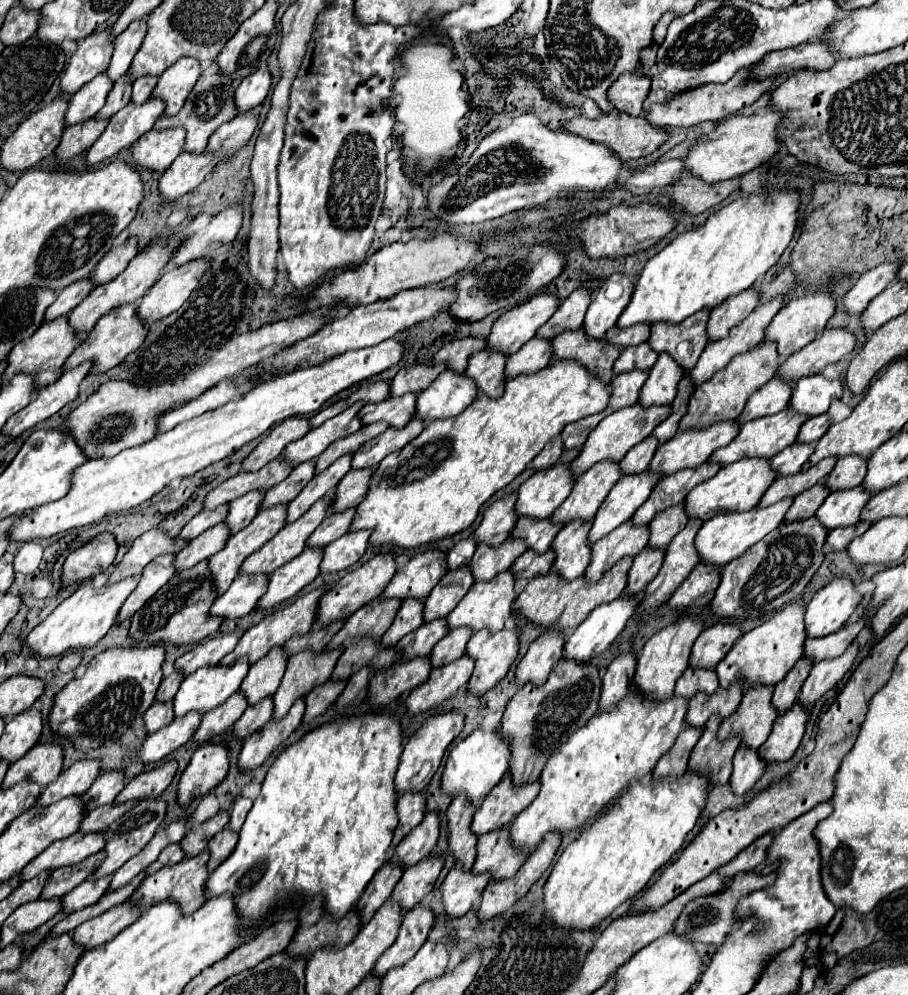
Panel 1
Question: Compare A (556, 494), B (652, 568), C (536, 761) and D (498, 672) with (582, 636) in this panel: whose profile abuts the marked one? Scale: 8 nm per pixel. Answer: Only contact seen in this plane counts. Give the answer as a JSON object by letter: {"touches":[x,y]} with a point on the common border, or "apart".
{"A":"apart","B":{"touches":[630,596]},"C":{"touches":[574,661]},"D":"apart"}

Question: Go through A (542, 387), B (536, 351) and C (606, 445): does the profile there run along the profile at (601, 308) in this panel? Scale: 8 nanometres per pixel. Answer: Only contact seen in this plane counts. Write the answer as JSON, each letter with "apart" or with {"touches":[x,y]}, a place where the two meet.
{"A":"apart","B":"apart","C":"apart"}

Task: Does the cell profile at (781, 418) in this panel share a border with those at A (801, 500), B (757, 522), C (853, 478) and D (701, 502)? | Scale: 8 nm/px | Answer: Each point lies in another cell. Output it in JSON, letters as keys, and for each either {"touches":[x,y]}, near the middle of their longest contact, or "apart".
{"A":"apart","B":"apart","C":"apart","D":{"touches":[745,458]}}

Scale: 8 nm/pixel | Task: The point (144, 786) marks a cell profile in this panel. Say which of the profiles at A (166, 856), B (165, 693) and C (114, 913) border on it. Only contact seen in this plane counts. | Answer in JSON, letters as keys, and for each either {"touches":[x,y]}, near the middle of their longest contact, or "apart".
{"A":"apart","B":"apart","C":"apart"}

